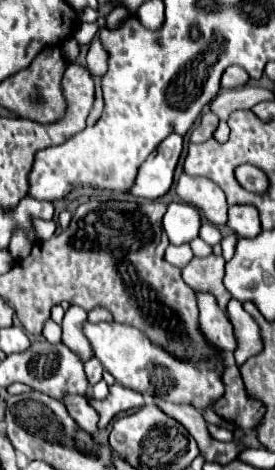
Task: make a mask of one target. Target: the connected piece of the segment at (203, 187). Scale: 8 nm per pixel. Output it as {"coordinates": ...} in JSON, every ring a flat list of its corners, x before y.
{"coordinates":[[181,174,177,182,177,196,183,202,195,206,211,224,215,226,227,224,225,194,209,178,191,178,187,174]]}

